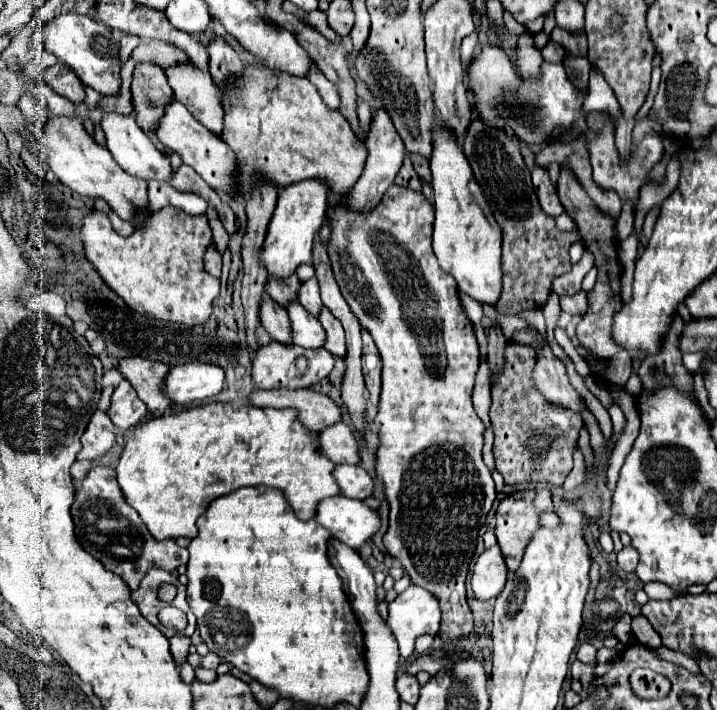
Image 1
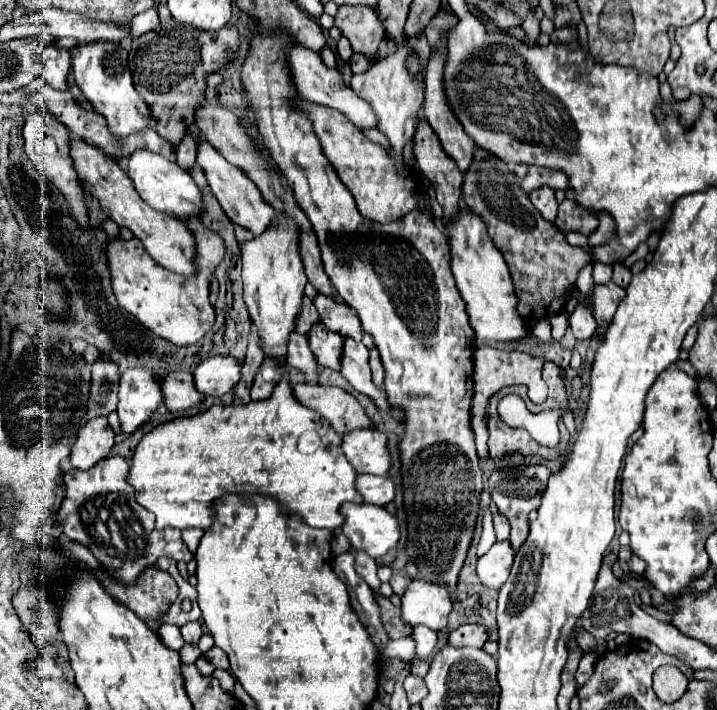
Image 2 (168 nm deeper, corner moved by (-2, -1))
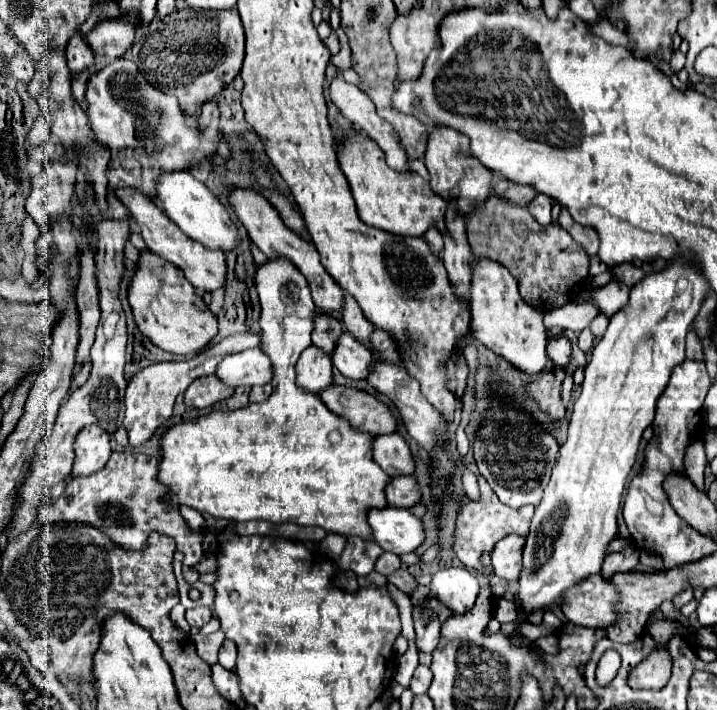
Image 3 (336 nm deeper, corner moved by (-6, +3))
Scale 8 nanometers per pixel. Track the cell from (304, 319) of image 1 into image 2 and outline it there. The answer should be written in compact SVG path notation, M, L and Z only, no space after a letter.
M317 323L317 325L313 325L307 339L309 339L309 345L321 367L331 367L335 371L341 369L343 337L339 333L327 329L323 323Z

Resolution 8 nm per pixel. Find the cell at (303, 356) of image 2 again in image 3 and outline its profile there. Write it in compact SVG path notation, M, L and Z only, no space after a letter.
M307 347L297 361L297 383L311 393L319 393L333 383L331 367L331 355L319 347Z

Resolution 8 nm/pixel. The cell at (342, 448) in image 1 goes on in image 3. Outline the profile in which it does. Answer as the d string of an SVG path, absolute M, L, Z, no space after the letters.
M399 433L377 435L371 445L373 461L389 475L411 475L413 473L413 457Z

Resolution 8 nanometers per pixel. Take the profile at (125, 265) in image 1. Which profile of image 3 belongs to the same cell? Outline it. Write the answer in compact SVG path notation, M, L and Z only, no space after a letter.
M149 249L141 251L139 255L127 299L139 331L149 337L157 347L169 353L195 353L217 335L217 317L209 311L205 301L197 297L195 287L185 279L183 273L179 273L175 265L151 253Z

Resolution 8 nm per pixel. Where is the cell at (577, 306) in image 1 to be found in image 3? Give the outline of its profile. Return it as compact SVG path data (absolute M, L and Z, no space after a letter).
M597 315L597 317L591 321L589 329L591 329L591 333L593 333L597 339L601 339L603 333L605 333L605 329L607 329L607 325L609 325L609 319L607 319L605 315Z

